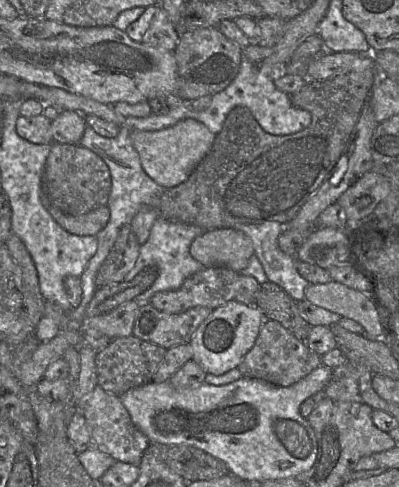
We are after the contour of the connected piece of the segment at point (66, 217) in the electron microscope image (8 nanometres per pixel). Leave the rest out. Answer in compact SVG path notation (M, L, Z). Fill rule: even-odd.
M44 188L41 201L52 218L67 232L77 236L96 236L108 223L110 211L108 206L99 206L92 211L72 216L50 204Z

